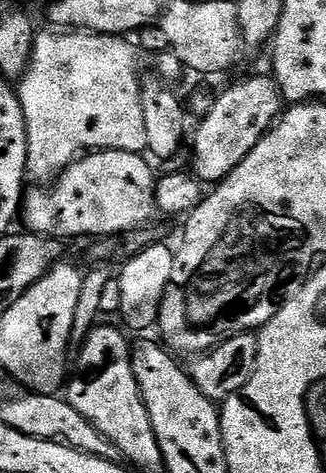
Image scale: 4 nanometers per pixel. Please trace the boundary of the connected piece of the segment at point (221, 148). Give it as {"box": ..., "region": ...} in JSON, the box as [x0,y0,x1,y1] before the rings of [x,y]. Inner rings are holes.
{"box":[193,75,283,183],"region":[[[270,75],[250,77],[247,81],[240,81],[231,89],[224,90],[223,93],[219,92],[215,96],[212,111],[197,122],[193,176],[203,183],[222,181],[244,160],[248,151],[256,147],[260,138],[270,132],[280,116],[283,105],[282,92]]]}

